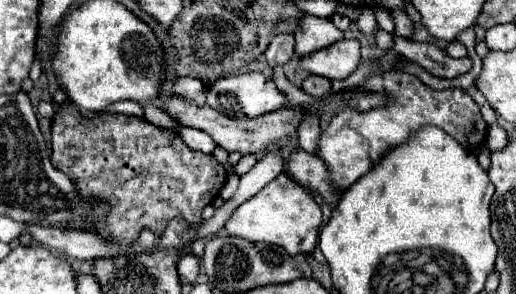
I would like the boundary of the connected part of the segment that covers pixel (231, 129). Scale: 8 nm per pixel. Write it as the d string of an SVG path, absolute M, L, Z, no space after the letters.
M172 98L164 108L164 112L168 112L170 118L174 118L178 124L182 126L192 126L192 128L200 128L204 132L208 132L212 136L212 140L222 146L228 152L240 152L242 156L246 154L256 154L256 158L260 158L260 152L266 152L266 148L270 144L280 144L290 140L298 126L302 124L302 120L308 116L308 112L304 108L280 108L274 112L268 112L266 116L258 116L254 120L232 120L228 116L222 116L220 112L212 110L210 106L204 108L196 108L196 104L186 104L180 98Z

